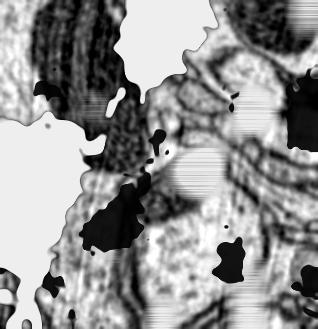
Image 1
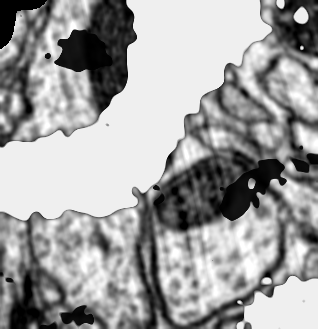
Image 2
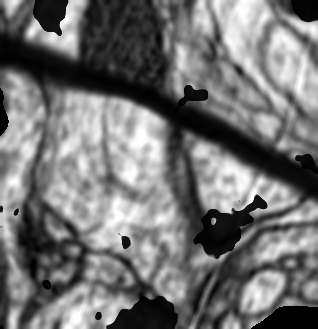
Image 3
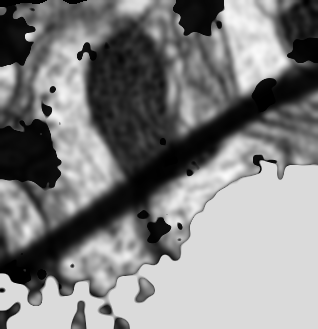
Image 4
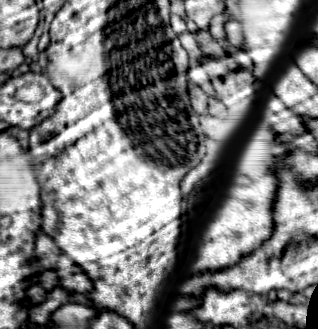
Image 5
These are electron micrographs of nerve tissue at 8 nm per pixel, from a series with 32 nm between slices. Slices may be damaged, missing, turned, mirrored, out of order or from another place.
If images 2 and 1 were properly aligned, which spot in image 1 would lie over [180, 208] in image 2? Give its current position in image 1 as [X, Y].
[158, 200]

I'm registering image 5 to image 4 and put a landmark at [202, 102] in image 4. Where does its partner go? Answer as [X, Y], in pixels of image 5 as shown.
[219, 73]

